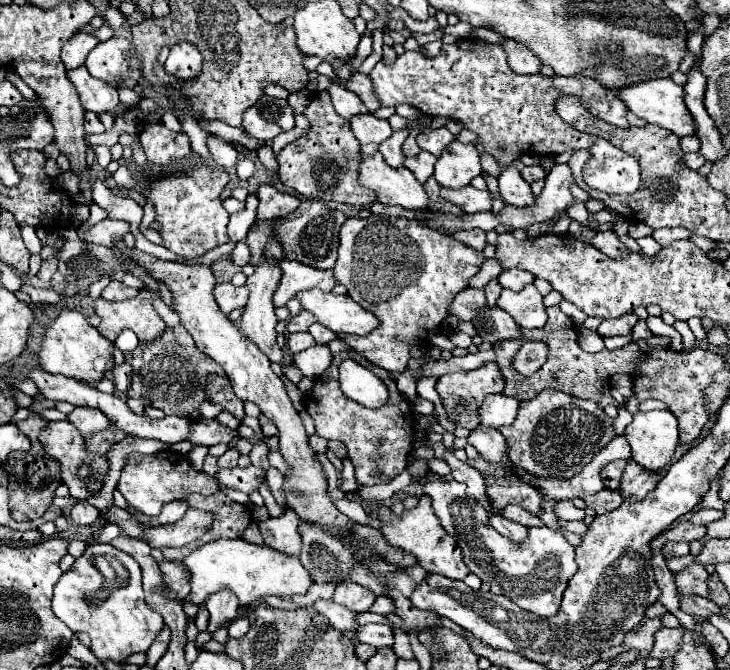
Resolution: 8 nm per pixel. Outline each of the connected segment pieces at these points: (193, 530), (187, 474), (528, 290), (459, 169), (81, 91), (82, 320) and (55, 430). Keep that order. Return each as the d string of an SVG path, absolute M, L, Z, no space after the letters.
M188 509L186 515L174 525L146 529L146 543L150 547L184 547L200 539L212 527L212 513Z
M160 451L154 455L132 453L128 457L126 467L122 469L122 477L120 477L116 489L124 495L128 505L136 507L138 511L142 511L146 515L160 515L162 507L170 501L186 499L192 493L202 493L202 495L216 493L218 483L214 477L210 477L206 473L196 473L184 455Z
M526 285L522 291L504 289L496 305L506 309L522 329L538 329L546 323L542 295L534 285Z
M456 139L442 151L442 155L434 165L434 179L448 189L466 187L480 173L482 167L476 147L464 145Z
M86 67L80 69L70 69L68 79L74 83L82 107L92 113L102 113L102 111L114 111L118 107L118 91L110 87L108 83L94 79Z
M62 311L58 319L48 327L38 357L42 369L52 375L64 375L76 381L94 383L100 381L114 367L112 351L114 351L114 343L108 341L104 335L100 335L100 331L92 327L82 313Z
M50 421L50 425L42 429L38 441L44 445L46 453L60 463L62 481L70 487L70 495L78 501L90 497L90 493L86 491L88 481L76 479L80 463L90 463L94 467L92 479L104 479L104 475L108 473L108 461L86 453L84 439L70 421Z

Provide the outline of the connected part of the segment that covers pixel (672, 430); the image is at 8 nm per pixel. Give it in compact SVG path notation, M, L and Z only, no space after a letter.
M668 409L640 411L626 427L624 437L632 447L632 459L646 471L658 473L670 463L678 445L678 421Z

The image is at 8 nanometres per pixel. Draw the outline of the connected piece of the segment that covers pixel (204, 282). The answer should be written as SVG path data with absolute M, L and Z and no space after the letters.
M116 237L116 241L112 241L112 247L116 251L120 251L124 257L132 257L132 261L140 261L140 267L144 267L158 283L164 283L170 289L180 323L194 337L196 347L202 353L206 353L208 357L212 357L218 365L224 367L224 371L232 383L232 389L240 399L256 403L260 407L260 411L276 423L276 427L280 431L278 433L280 453L286 459L286 463L290 465L290 471L284 475L282 489L286 493L294 493L294 495L284 495L286 507L294 509L296 515L300 517L300 521L328 525L328 527L338 529L338 533L348 535L352 529L352 521L344 513L340 513L340 509L328 497L328 479L324 475L322 465L316 459L316 451L308 445L308 435L302 427L302 419L300 419L298 411L294 409L292 401L288 399L282 379L278 375L274 375L274 371L270 369L268 357L264 357L264 353L260 353L260 349L256 349L256 345L240 333L240 329L220 311L218 303L214 301L216 279L212 275L212 269L208 265L186 265L180 261L162 261L154 255L138 251L136 247L132 247L132 249L126 247L126 243L120 237Z

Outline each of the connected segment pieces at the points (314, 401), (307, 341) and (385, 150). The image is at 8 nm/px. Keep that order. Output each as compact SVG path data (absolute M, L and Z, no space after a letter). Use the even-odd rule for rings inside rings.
M344 351L344 353L334 355L330 369L324 371L314 381L312 391L306 395L306 411L314 419L318 437L338 439L346 445L348 459L356 467L356 481L360 485L386 483L386 481L392 481L396 475L400 475L408 467L410 453L412 453L412 439L414 439L414 419L408 413L414 413L414 411L412 411L410 401L396 389L392 375L380 367L376 371L376 377L380 377L386 383L388 393L390 393L386 405L382 405L380 409L368 409L344 397L340 383L338 383L338 367L342 359L348 359L348 353L354 353L354 351ZM354 429L366 431L368 435L366 437L358 435L354 433Z
M290 333L286 345L288 345L288 349L290 349L292 353L300 353L300 351L304 351L304 349L314 347L316 341L314 341L314 337L312 337L310 333Z
M400 129L400 131L394 131L392 137L388 137L388 141L380 143L378 151L384 155L386 163L390 167L402 167L402 161L404 161L404 155L402 155L402 143L406 141L410 129Z

